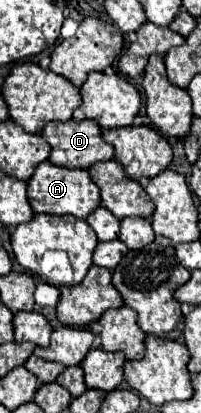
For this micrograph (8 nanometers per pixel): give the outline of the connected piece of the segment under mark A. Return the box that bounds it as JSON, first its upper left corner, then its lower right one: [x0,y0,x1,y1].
[28,161,100,219]

